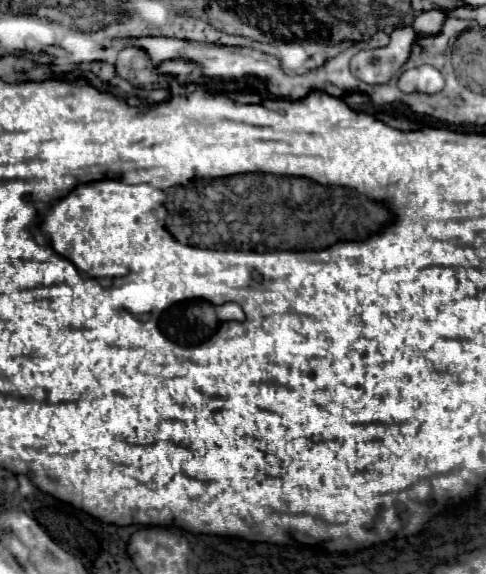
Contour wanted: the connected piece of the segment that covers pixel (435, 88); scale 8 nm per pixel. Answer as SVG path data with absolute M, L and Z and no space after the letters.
M416 66L398 78L398 88L402 92L422 92L422 94L436 94L444 88L444 76L434 66Z

